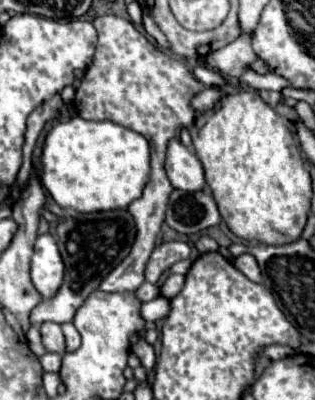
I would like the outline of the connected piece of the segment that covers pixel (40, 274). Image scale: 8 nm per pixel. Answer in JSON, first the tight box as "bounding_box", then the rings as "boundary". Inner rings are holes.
{"bounding_box":[31,234,65,300],"boundary":[[[51,234],[37,236],[35,254],[31,258],[31,282],[45,300],[53,298],[61,288],[63,272],[65,268],[55,238]]]}

